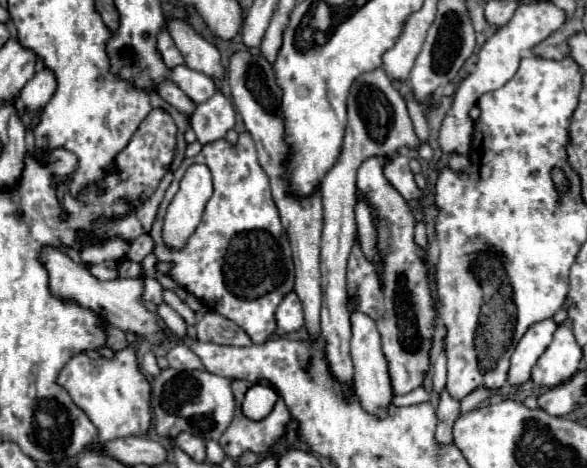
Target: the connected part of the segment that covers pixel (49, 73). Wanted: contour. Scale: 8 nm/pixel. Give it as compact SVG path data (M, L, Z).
M42 67L40 71L36 71L36 75L26 83L26 87L16 97L18 113L22 115L26 109L32 109L32 111L42 109L52 99L56 85L58 83L56 83L56 75L52 69Z

